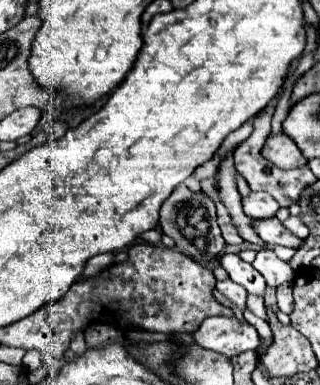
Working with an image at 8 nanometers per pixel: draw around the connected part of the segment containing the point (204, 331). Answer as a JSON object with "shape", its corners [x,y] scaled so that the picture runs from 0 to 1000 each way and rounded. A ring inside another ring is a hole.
{"shape":[[[697,821],[647,826],[609,862],[609,888],[672,914],[697,914],[716,930],[772,909],[803,909],[816,894],[803,857],[784,842],[741,831],[734,821],[728,826],[697,826]]]}

